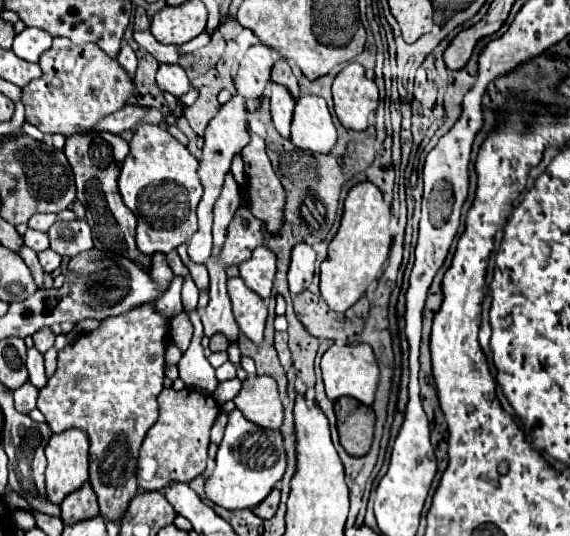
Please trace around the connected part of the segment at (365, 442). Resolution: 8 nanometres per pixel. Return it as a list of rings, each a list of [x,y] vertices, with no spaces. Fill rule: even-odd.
[[[340,397],[334,403],[334,411],[338,419],[336,427],[340,445],[346,449],[346,453],[354,457],[362,457],[364,453],[368,453],[374,439],[374,409],[352,397]]]

